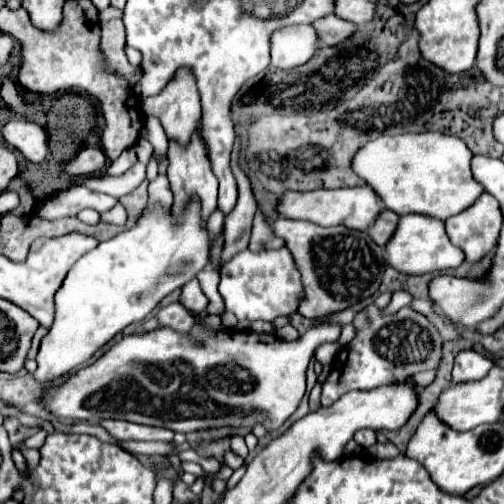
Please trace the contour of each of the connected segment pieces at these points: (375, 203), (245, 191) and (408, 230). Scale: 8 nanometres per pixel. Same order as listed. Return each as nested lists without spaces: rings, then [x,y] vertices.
[[[353,187],[353,189],[319,189],[319,191],[291,191],[281,197],[279,213],[289,217],[289,219],[303,219],[311,221],[323,227],[333,227],[333,225],[347,225],[349,229],[361,229],[367,231],[369,225],[377,219],[377,213],[383,209],[381,199],[373,193],[373,189],[365,187]]]
[[[237,137],[233,145],[233,173],[239,185],[239,199],[237,199],[235,209],[225,217],[225,247],[221,253],[221,265],[229,261],[235,253],[247,249],[249,235],[251,235],[251,223],[253,223],[253,215],[257,209],[251,181],[241,169],[239,151],[241,151],[241,139]]]
[[[415,213],[403,215],[399,219],[399,227],[397,227],[395,235],[391,237],[391,241],[385,245],[385,251],[389,255],[387,263],[391,267],[395,267],[397,271],[409,273],[409,275],[447,271],[447,269],[459,267],[465,259],[465,253],[449,241],[449,237],[445,233],[445,221],[441,221],[437,217],[415,215]]]

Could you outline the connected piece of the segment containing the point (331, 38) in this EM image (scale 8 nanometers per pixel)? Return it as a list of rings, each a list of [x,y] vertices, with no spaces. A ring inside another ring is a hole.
[[[337,15],[323,17],[317,23],[313,23],[313,27],[317,29],[319,39],[323,41],[325,47],[335,47],[341,41],[349,39],[357,31],[357,25],[355,23],[349,23],[349,21],[341,19],[341,17],[337,17]]]

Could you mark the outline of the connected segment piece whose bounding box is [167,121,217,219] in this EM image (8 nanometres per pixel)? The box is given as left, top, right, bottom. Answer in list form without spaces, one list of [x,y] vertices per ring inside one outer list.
[[[201,121],[197,123],[197,129],[193,131],[193,137],[187,145],[181,145],[177,141],[169,141],[169,153],[167,153],[169,165],[167,165],[167,177],[171,183],[171,191],[175,195],[175,205],[173,211],[181,213],[183,205],[187,203],[187,199],[191,195],[199,195],[201,205],[203,205],[203,217],[207,219],[213,209],[217,207],[217,177],[213,175],[211,167],[209,167],[209,157],[207,157],[207,149],[205,149],[205,141],[201,137]]]

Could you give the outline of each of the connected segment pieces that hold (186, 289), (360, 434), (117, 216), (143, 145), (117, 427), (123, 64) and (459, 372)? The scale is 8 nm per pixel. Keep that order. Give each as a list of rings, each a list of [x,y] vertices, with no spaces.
[[[197,279],[183,285],[183,289],[181,289],[181,303],[183,303],[185,307],[189,307],[191,311],[195,311],[195,313],[201,313],[201,311],[209,305],[209,299],[207,299],[205,293],[201,291]]]
[[[361,429],[355,433],[355,441],[361,445],[361,447],[371,447],[377,443],[377,433],[371,431],[371,429]]]
[[[117,203],[112,209],[102,213],[100,219],[110,224],[124,224],[127,220],[127,213],[121,203]]]
[[[140,139],[135,144],[135,149],[136,149],[138,160],[144,164],[148,164],[149,158],[153,152],[153,147],[149,143],[149,141],[145,139]]]
[[[105,419],[99,421],[101,427],[105,427],[113,437],[121,441],[173,441],[173,431],[163,429],[163,427],[147,427],[147,425],[137,425],[121,419]]]
[[[111,19],[101,25],[101,49],[109,69],[117,69],[129,81],[141,79],[141,69],[129,65],[125,57],[125,25],[121,19]]]
[[[473,349],[461,351],[455,357],[455,367],[453,367],[453,383],[467,383],[467,381],[477,381],[483,379],[489,369],[493,367],[493,361],[485,359],[483,355],[475,353]]]

